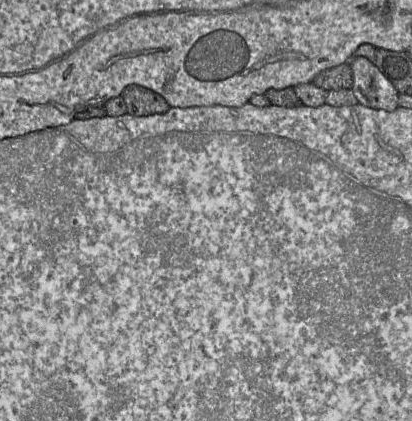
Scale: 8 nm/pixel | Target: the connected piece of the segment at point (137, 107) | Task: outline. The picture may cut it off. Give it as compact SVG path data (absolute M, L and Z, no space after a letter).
M129 85L124 88L121 97L127 106L126 114L132 116L157 115L171 110L168 104L149 88Z

